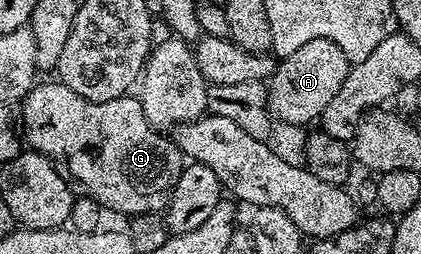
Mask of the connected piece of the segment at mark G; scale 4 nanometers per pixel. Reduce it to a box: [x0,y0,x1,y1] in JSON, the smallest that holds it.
[18,80,186,216]

